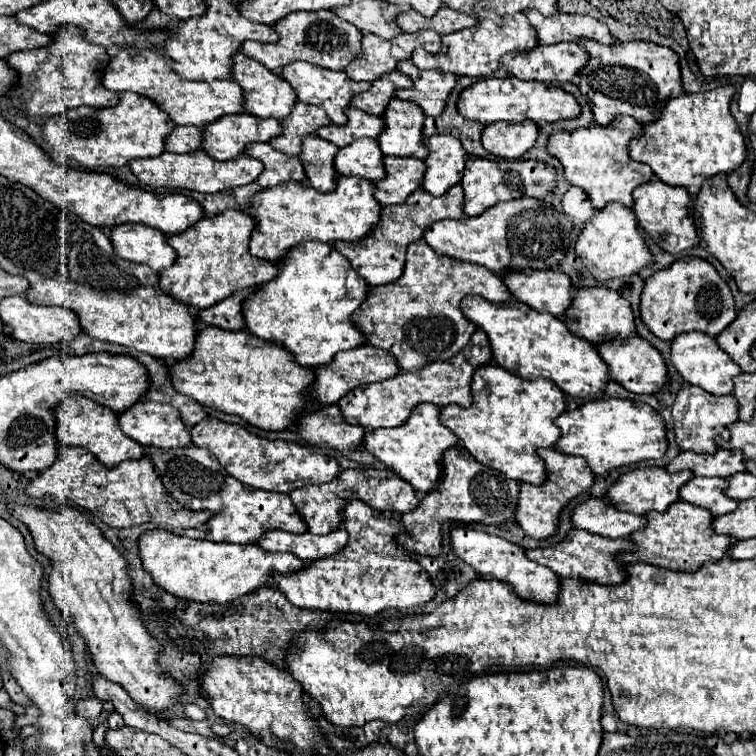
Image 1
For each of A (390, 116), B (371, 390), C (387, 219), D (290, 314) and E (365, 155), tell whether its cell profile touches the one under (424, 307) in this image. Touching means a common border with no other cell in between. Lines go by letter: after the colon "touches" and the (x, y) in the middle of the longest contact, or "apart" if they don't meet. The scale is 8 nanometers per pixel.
A: apart
B: touches (440, 359)
C: touches (403, 267)
D: touches (352, 314)
E: apart

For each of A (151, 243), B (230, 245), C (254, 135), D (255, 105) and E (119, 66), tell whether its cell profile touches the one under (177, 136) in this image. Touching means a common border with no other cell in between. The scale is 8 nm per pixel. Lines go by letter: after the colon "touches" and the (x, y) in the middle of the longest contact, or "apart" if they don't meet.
A: apart
B: apart
C: touches (201, 137)
D: apart
E: touches (188, 125)

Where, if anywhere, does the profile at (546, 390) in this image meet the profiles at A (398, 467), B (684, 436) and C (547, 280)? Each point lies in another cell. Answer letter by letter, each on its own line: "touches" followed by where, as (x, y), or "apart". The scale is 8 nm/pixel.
A: touches (446, 427)
B: apart
C: apart

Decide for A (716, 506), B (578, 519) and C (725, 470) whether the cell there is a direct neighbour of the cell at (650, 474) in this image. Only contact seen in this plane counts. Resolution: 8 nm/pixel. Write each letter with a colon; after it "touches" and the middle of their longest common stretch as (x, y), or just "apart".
A: touches (681, 487)
B: touches (619, 509)
C: touches (679, 471)

